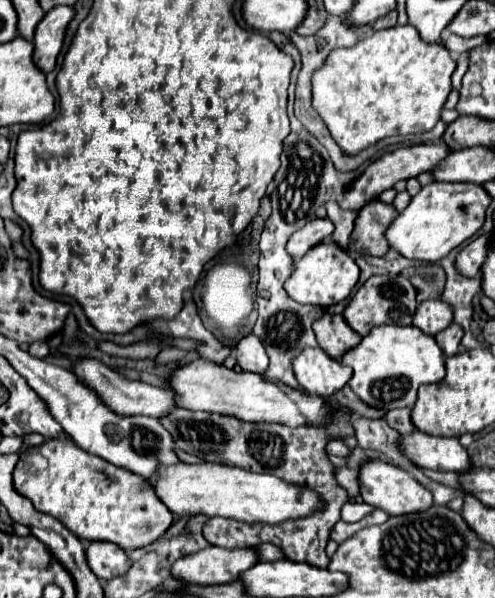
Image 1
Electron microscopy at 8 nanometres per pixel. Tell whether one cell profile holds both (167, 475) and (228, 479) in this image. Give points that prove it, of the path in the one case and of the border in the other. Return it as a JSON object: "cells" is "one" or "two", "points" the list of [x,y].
{"cells":"one","points":[[198,472]]}

